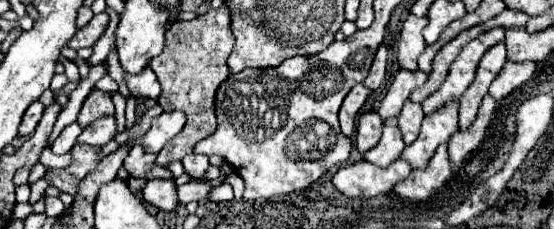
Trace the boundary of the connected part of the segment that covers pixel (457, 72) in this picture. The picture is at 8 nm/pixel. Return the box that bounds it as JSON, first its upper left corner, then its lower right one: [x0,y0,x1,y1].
[422,27,504,113]

